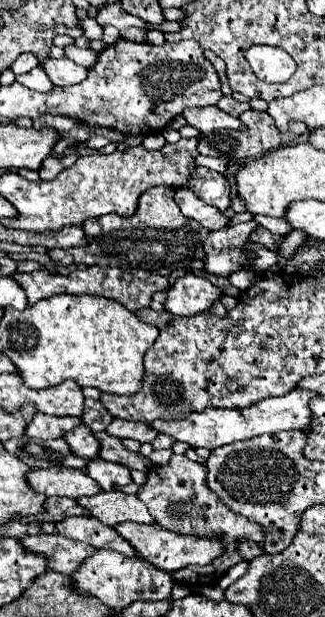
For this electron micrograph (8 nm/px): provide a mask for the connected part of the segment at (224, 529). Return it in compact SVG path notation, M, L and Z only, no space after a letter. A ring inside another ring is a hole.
M173 455L169 459L169 463L163 465L163 467L151 467L151 471L147 473L147 481L137 491L137 497L149 507L151 517L163 529L169 529L169 531L175 531L175 533L181 533L181 535L195 535L195 537L221 535L221 539L223 539L223 555L219 555L217 559L213 559L213 563L209 563L205 567L187 567L187 569L183 569L183 581L179 581L179 583L185 583L185 585L209 585L209 583L215 583L229 567L233 567L235 563L241 561L241 555L235 551L235 547L237 547L235 541L237 539L251 537L255 543L263 541L263 529L257 523L251 523L249 519L229 511L223 503L219 503L219 497L207 487L207 467L201 465L201 463L195 463L195 461L189 461L185 455Z

